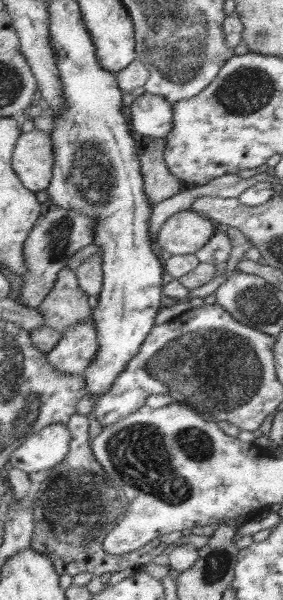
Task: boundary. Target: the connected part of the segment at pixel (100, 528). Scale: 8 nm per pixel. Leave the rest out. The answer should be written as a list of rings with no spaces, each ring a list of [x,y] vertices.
[[[77,413],[72,415],[66,428],[70,432],[66,458],[56,468],[48,469],[46,478],[34,493],[32,515],[35,527],[31,548],[52,561],[56,574],[68,574],[71,577],[80,572],[91,572],[96,576],[104,572],[117,573],[152,562],[168,546],[160,537],[133,551],[130,556],[108,554],[103,549],[106,535],[126,513],[127,500],[93,455],[87,416]]]

